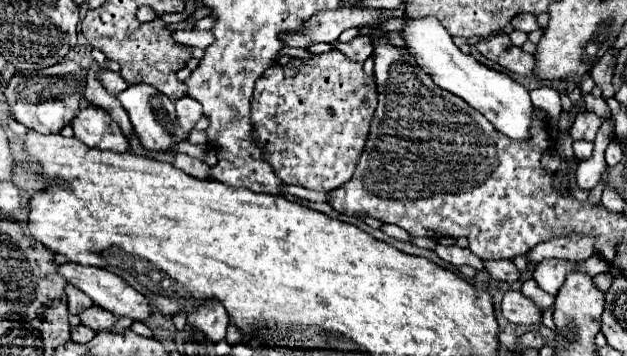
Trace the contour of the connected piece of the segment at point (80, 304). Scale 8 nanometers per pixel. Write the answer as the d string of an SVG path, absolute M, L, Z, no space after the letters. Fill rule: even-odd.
M66 285L66 297L68 297L68 309L72 315L80 315L84 309L94 305L94 301L74 285Z

